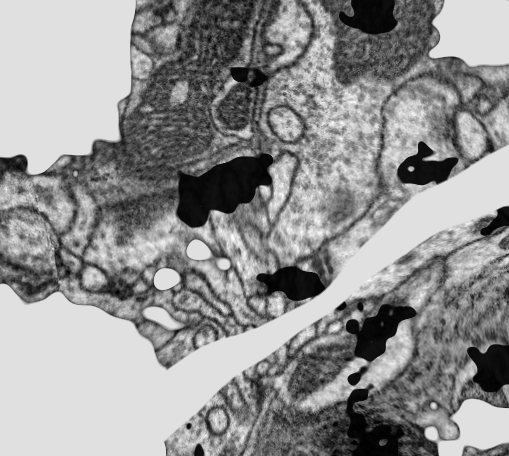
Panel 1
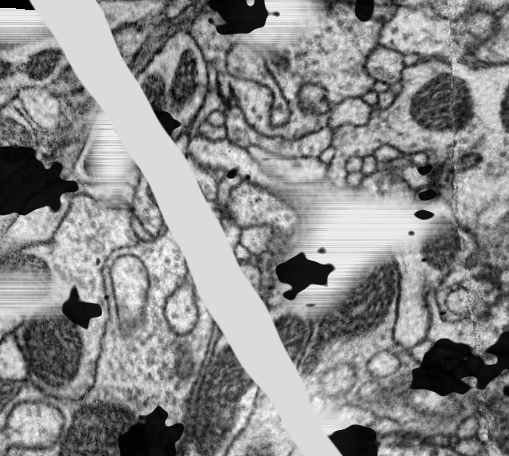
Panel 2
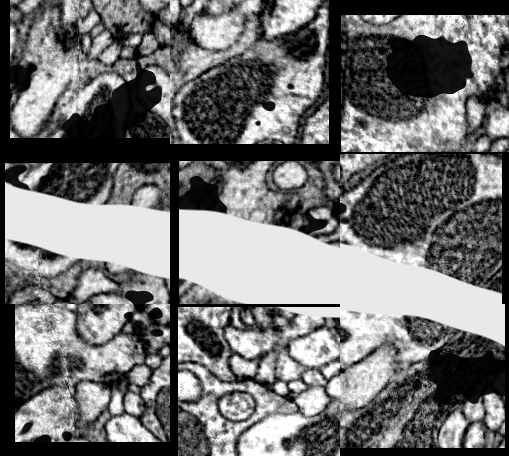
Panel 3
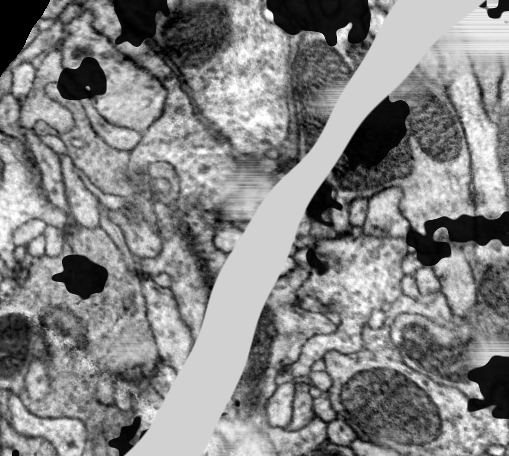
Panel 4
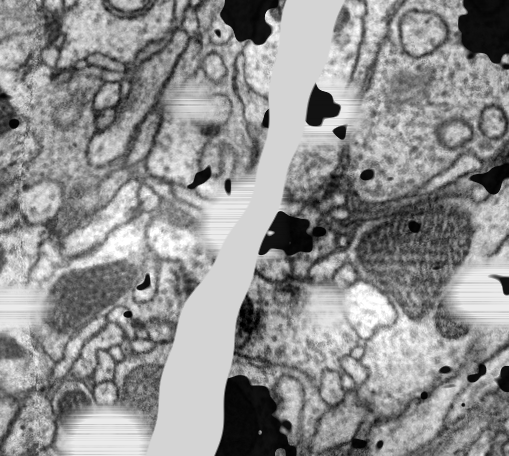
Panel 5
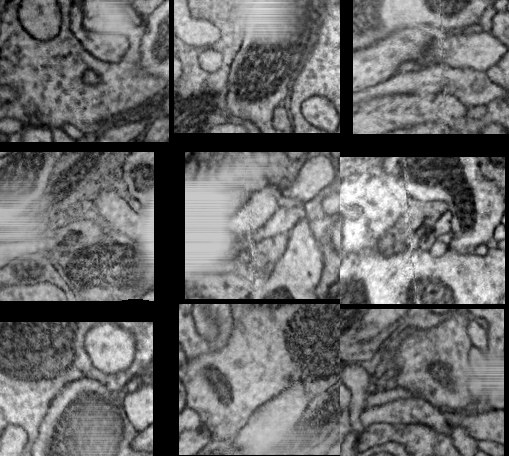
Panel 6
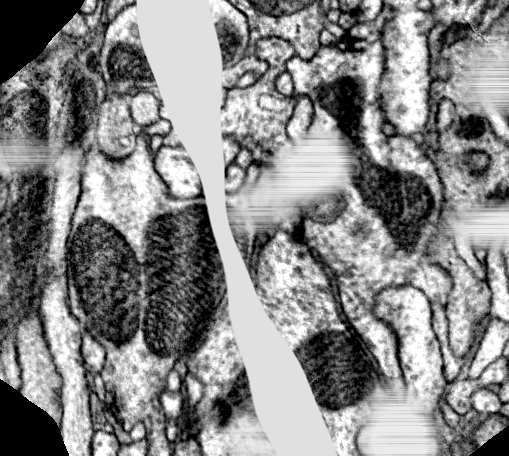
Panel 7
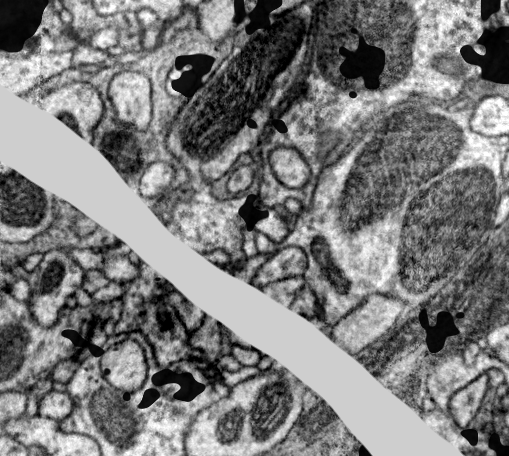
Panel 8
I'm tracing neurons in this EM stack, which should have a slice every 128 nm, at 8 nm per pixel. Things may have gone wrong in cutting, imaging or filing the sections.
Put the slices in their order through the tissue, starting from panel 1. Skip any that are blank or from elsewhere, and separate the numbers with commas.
1, 2, 6, 8, 3, 7, 4, 5

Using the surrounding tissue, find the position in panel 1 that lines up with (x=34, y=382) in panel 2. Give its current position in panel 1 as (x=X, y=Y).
(x=453, y=107)

